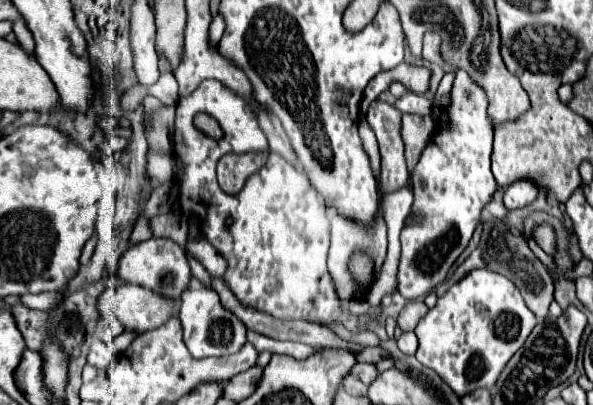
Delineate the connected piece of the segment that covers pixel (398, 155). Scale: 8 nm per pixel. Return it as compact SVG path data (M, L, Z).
M373 102L367 122L377 136L381 152L381 190L395 192L407 184L407 164L401 140L401 112L387 102Z

